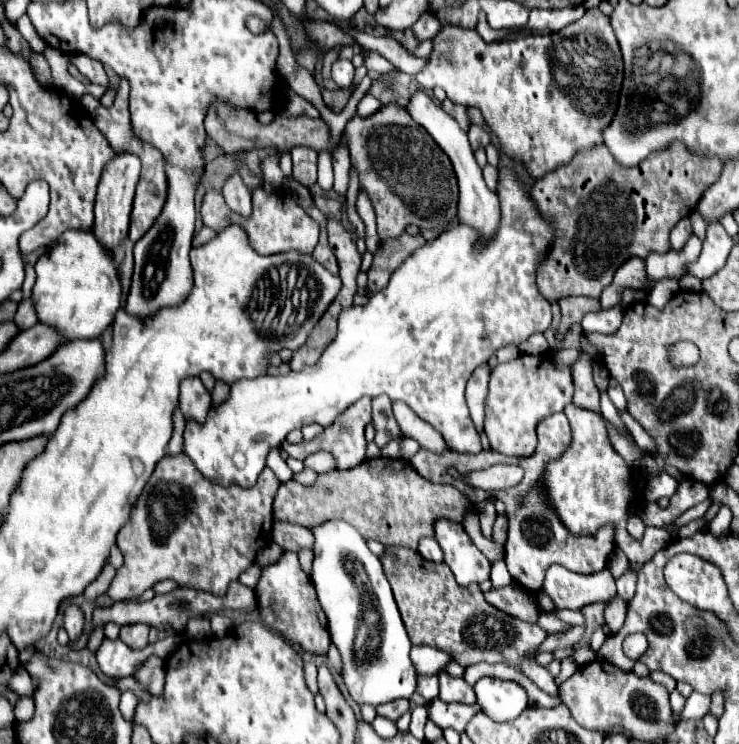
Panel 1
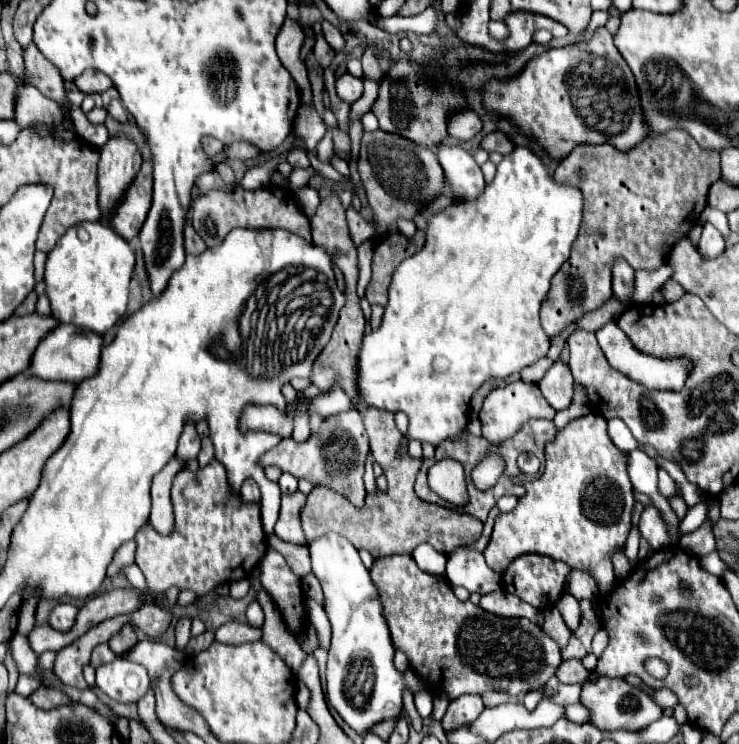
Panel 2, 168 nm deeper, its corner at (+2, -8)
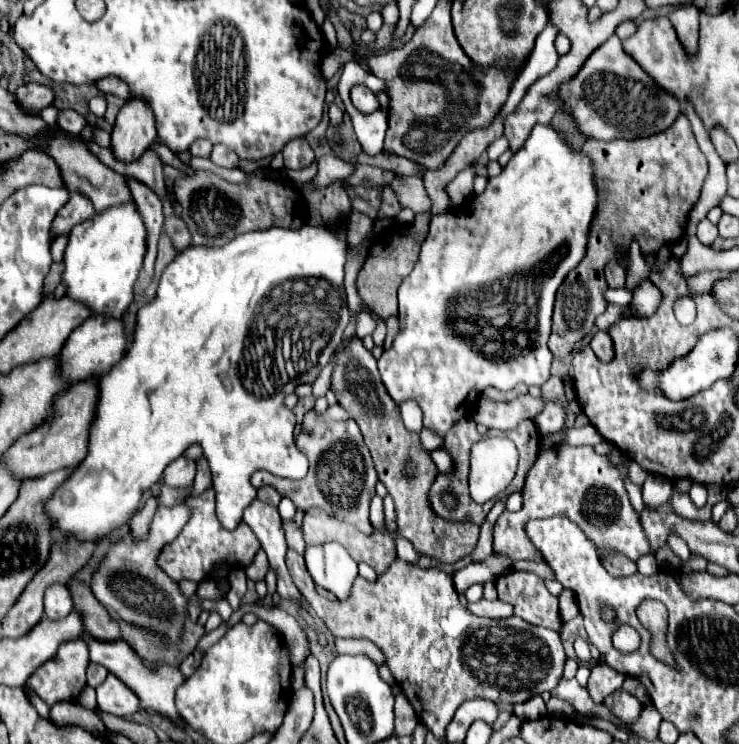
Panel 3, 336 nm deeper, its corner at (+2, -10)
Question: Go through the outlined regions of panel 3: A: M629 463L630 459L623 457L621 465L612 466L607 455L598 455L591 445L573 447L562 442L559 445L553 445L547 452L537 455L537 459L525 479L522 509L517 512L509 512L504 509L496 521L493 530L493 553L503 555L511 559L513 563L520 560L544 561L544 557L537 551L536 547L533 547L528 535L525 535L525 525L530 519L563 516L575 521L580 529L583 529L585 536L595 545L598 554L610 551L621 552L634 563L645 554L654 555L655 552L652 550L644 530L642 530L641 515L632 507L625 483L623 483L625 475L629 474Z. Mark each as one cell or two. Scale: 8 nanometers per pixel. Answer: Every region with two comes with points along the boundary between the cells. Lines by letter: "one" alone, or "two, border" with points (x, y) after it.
A: one

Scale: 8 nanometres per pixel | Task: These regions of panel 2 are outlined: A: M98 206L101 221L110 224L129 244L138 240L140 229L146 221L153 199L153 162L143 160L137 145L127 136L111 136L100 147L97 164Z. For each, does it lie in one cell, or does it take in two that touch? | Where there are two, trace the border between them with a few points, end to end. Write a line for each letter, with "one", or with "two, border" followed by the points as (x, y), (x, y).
A: two, border (143, 160), (134, 180), (117, 205), (109, 221), (110, 223)

